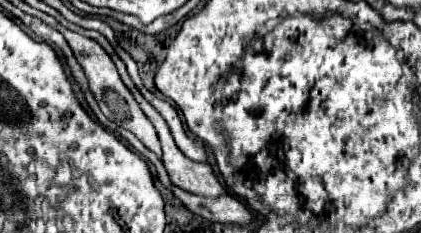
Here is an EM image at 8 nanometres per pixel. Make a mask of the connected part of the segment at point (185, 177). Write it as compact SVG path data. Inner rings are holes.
M89 32L89 38L93 38L93 40L97 40L103 48L105 48L105 52L113 58L113 62L115 62L115 66L117 66L117 70L119 70L119 74L121 74L121 78L123 78L123 82L125 82L125 86L131 90L131 94L137 98L137 102L139 102L139 106L141 106L141 110L143 110L143 114L151 120L151 124L155 126L155 130L157 130L157 136L159 136L159 140L161 140L161 148L163 148L163 164L165 164L165 168L167 168L167 172L169 172L169 176L171 176L171 182L175 184L175 186L179 186L179 188L183 188L183 190L187 190L187 192L193 192L193 194L203 194L203 196L219 196L219 194L225 194L225 190L223 190L223 186L219 184L219 180L215 178L215 174L213 174L213 170L211 170L211 166L207 164L207 162L195 162L195 160L191 160L191 158L187 158L187 156L183 156L183 152L175 146L175 142L173 142L173 138L171 138L171 132L169 132L169 126L163 122L163 118L161 118L161 114L139 94L139 90L133 86L133 82L131 82L131 78L127 76L127 70L125 70L125 64L115 56L115 52L111 52L111 44L99 34L99 32Z

